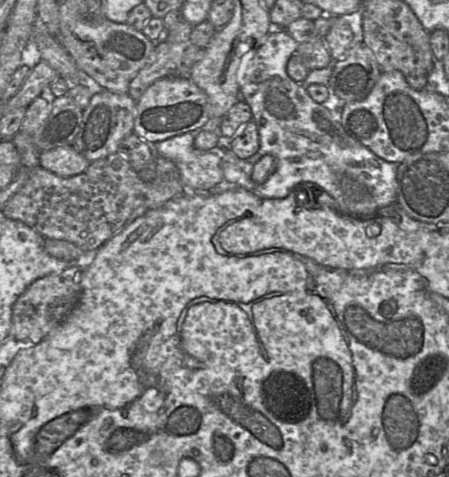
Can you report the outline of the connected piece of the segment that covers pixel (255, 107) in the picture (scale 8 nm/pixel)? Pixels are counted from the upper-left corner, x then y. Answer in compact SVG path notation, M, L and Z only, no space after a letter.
M272 29L260 47L242 56L237 70L240 99L250 106L252 121L255 122L259 135L259 149L248 161L254 165L262 156L270 154L275 157L277 167L264 183L257 184L234 165L242 164L244 159L238 158L228 145L227 148L222 148L226 153L224 159L230 160L222 163L224 182L228 186L239 186L260 198L270 199L286 197L299 183L314 183L333 197L342 214L364 220L364 216L374 215L379 209L396 203L398 163L379 158L350 137L344 131L336 111L315 102L307 93L306 86L296 83L288 76L286 65L289 58L295 54L298 44L285 29Z

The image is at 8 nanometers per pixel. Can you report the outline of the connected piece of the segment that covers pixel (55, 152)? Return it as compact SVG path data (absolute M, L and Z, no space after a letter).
M71 144L44 151L40 155L40 167L62 177L78 175L89 164Z

